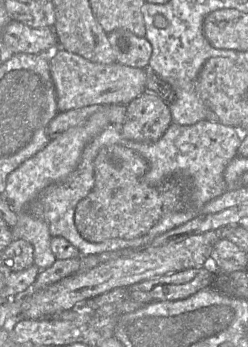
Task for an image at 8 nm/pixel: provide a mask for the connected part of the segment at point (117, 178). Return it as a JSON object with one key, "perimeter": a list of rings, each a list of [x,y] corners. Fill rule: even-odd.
{"perimeter":[[[111,144],[102,148],[97,154],[94,160],[94,187],[91,192],[82,200],[80,200],[76,206],[74,214],[75,226],[83,239],[92,243],[101,243],[108,239],[122,238],[122,239],[134,239],[145,235],[151,227],[158,222],[163,216],[168,213],[176,212],[184,208],[186,200],[190,191],[190,181],[189,178],[184,174],[175,175],[158,186],[152,186],[148,184],[145,180],[145,174],[148,169],[148,163],[139,153],[127,148],[120,144]]]}

